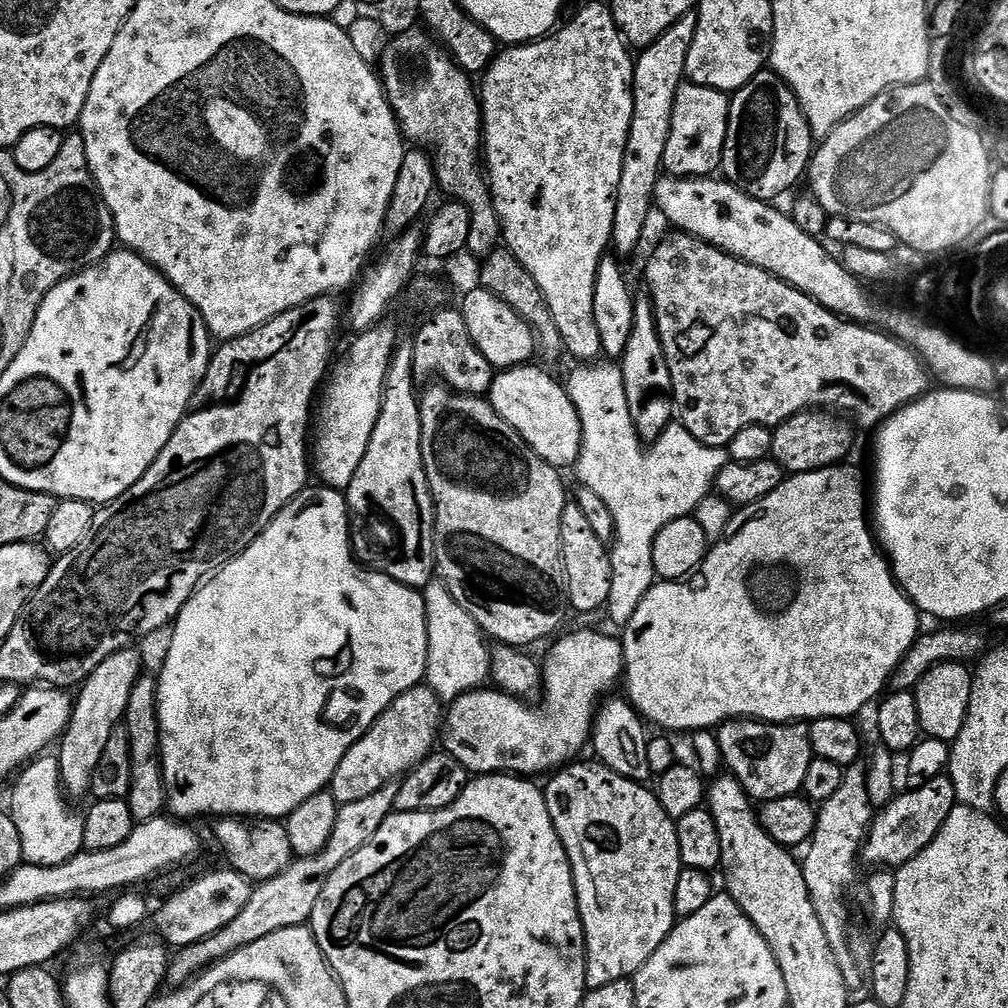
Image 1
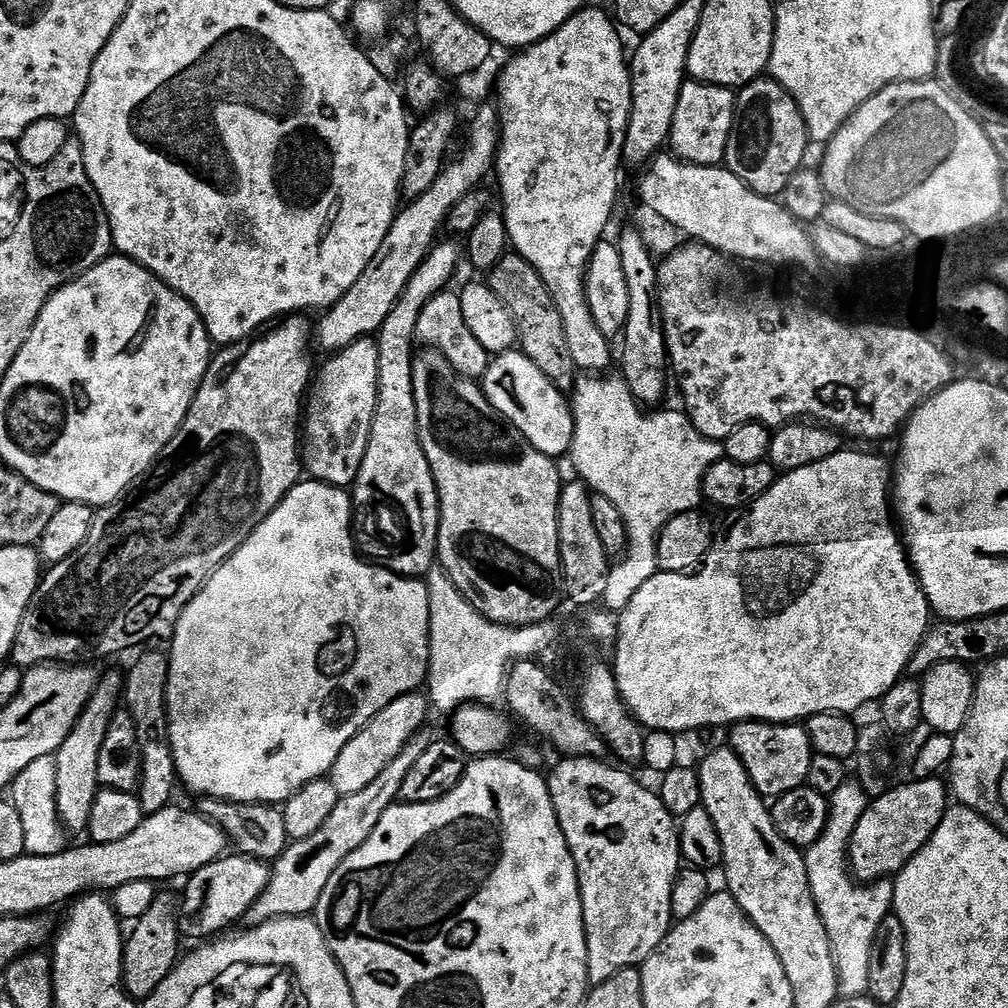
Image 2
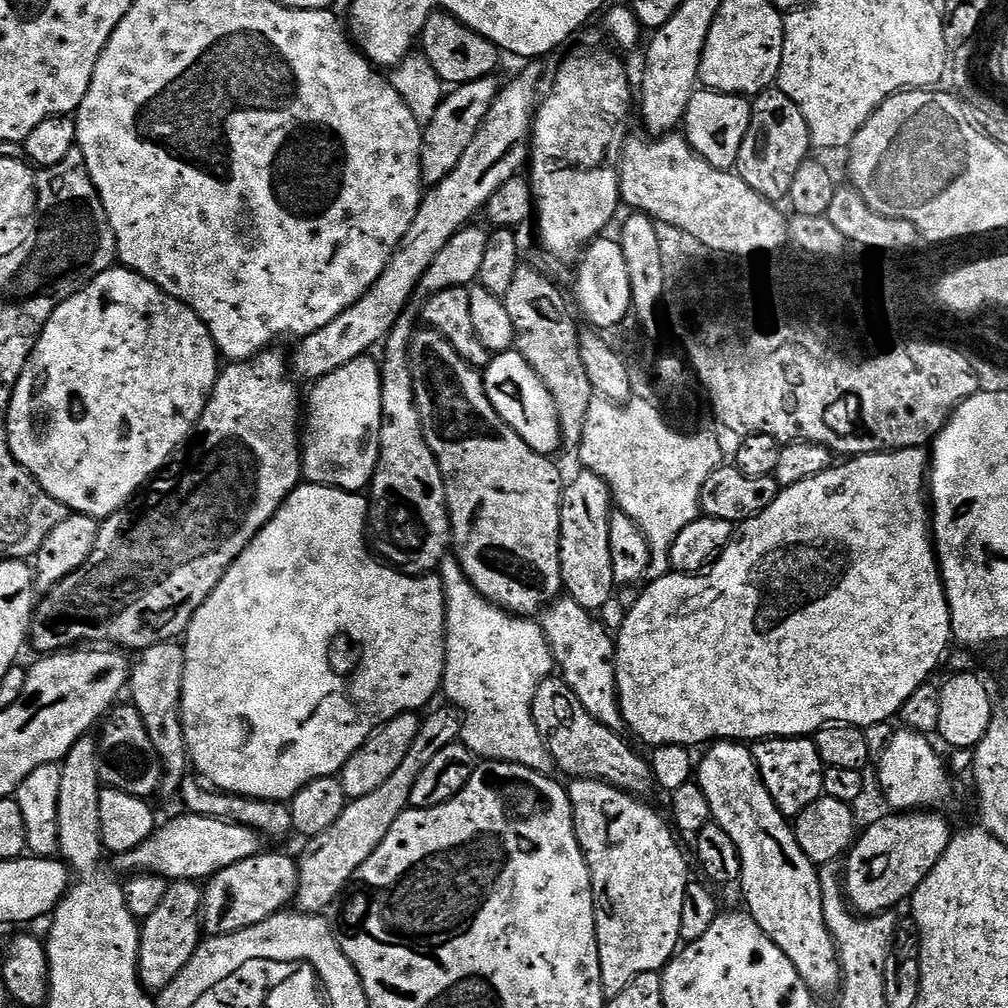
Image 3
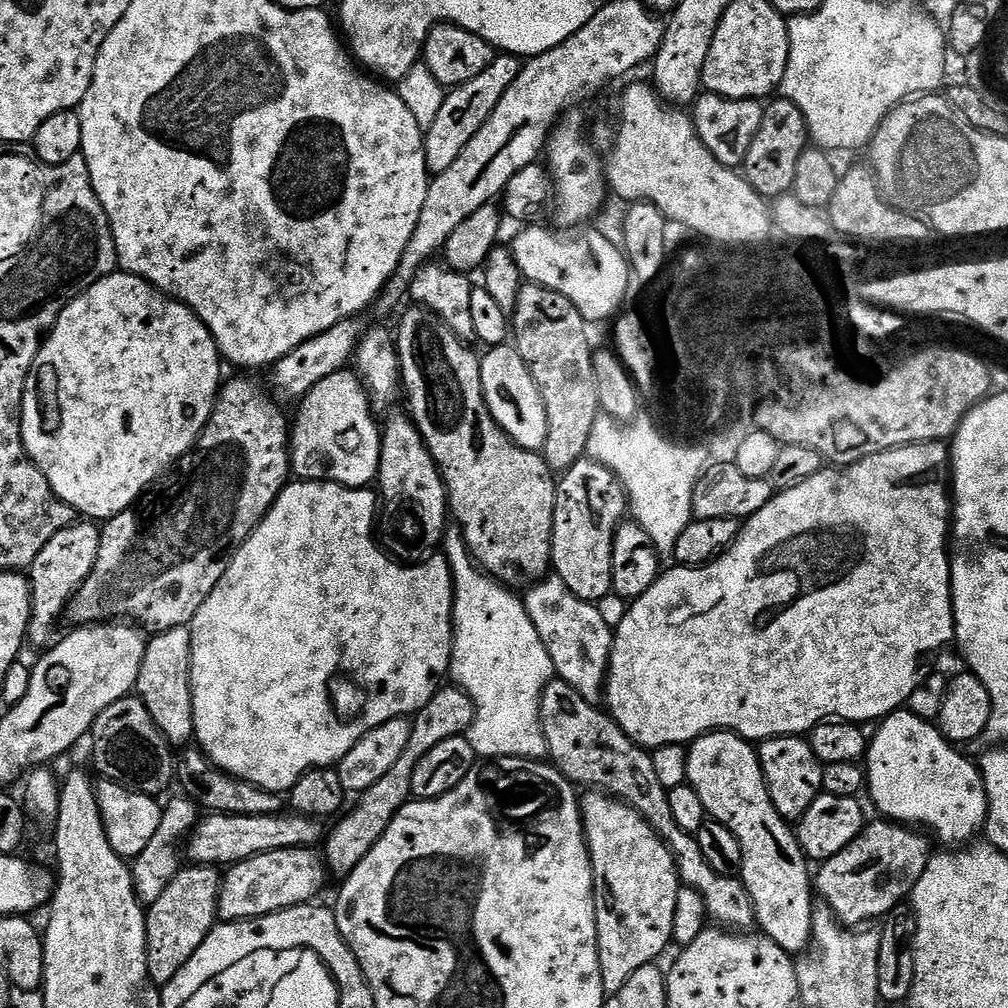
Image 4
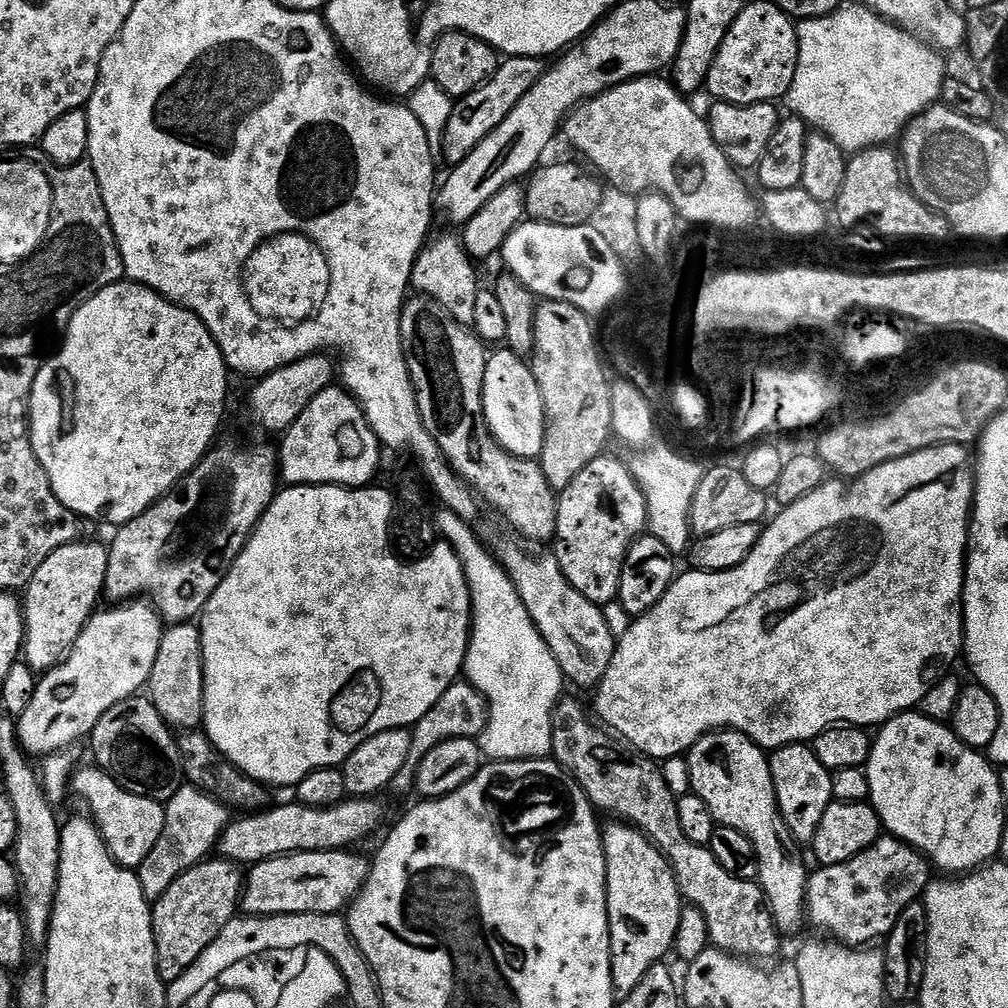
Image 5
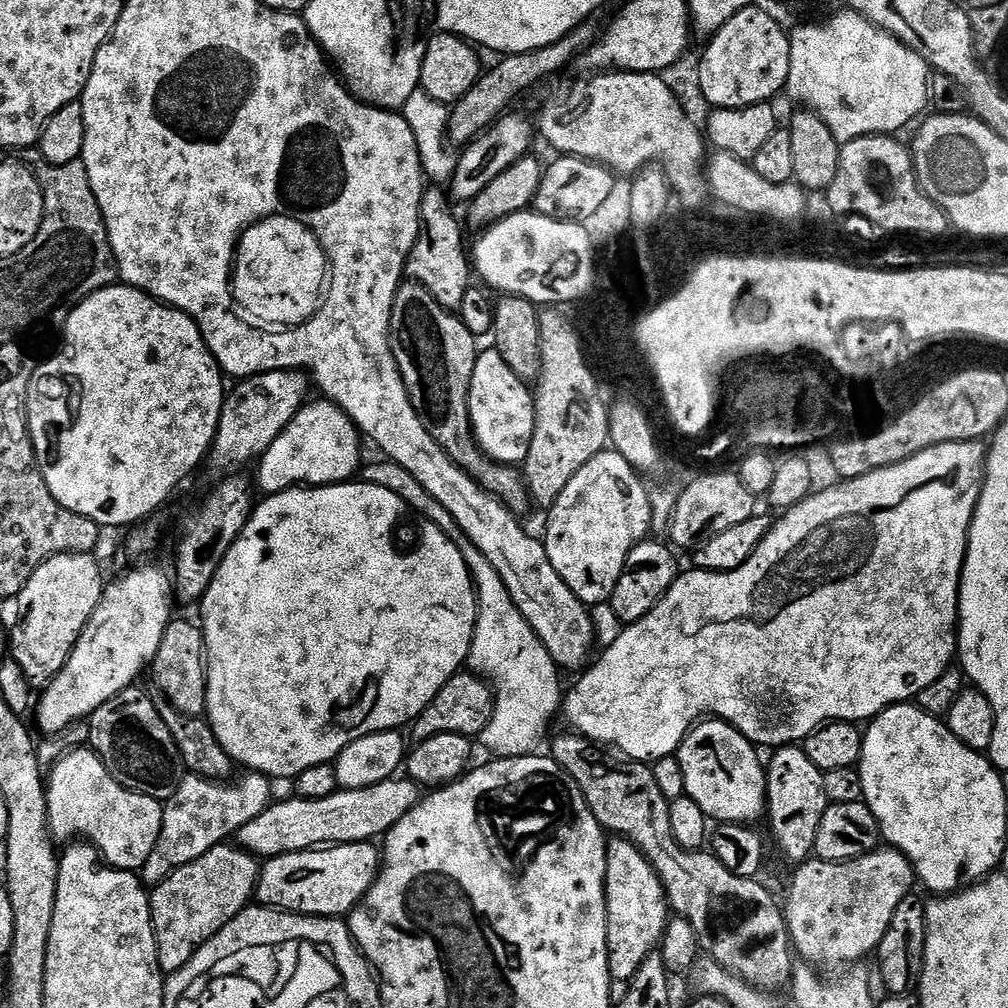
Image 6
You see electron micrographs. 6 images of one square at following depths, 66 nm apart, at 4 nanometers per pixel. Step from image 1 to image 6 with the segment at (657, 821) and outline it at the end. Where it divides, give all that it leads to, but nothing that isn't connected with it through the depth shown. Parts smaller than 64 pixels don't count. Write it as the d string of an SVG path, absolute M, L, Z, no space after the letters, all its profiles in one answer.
M623 838L613 839L613 844L607 849L607 915L610 917L611 923L616 923L616 932L620 935L620 940L611 941L610 955L608 957L611 975L617 980L624 982L631 981L633 976L640 968L645 958L644 948L648 948L648 944L652 944L652 940L656 940L656 936L664 939L660 934L660 928L667 931L668 922L664 919L664 907L669 905L667 896L660 900L660 892L665 888L656 888L656 882L659 876L656 869L652 866L652 861L632 843L631 840Z

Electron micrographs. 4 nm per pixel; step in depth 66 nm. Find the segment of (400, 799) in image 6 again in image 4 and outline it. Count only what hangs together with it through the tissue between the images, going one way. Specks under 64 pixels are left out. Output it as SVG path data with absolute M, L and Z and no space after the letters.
M212 814L209 820L197 823L187 837L188 856L196 866L231 866L283 848L312 848L325 839L326 828L321 821L295 814L245 816L243 814Z

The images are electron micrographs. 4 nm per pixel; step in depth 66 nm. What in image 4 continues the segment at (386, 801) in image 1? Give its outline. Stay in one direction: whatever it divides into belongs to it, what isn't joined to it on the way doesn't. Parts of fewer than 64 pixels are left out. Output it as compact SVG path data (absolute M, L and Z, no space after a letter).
M441 687L440 691L434 694L434 698L426 702L424 709L416 713L411 721L410 742L402 752L402 758L398 758L398 766L394 766L394 770L390 770L390 774L386 774L382 782L370 786L370 790L359 797L360 805L345 820L340 821L333 832L331 829L327 833L322 844L322 856L331 871L333 868L334 871L340 872L339 874L347 874L356 869L358 862L362 862L362 858L370 854L370 850L380 841L382 834L386 834L396 813L409 803L412 796L412 779L418 762L422 762L422 758L426 758L426 754L430 754L430 750L438 746L438 742L464 736L475 720L474 702L461 688Z

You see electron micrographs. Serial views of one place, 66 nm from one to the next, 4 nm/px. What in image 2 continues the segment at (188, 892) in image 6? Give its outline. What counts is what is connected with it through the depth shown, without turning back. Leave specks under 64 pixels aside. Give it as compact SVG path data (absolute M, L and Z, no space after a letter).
M164 894L157 895L154 906L150 906L150 910L146 910L146 914L141 920L135 921L136 928L127 937L124 948L124 978L123 986L127 990L129 996L137 1002L143 1002L148 999L150 994L154 994L154 990L158 990L158 986L162 986L164 979L172 973L178 961L181 959L180 952L180 932L182 936L182 928L176 925L176 916L178 920L178 904Z

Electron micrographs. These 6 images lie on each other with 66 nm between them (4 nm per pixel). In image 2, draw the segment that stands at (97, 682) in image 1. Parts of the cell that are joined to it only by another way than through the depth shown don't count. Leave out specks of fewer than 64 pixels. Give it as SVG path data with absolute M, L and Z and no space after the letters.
M112 672L101 679L95 694L78 718L74 730L66 738L62 749L62 771L58 774L58 814L69 833L87 833L90 822L90 810L94 810L94 798L101 791L98 782L98 754L102 750L102 741L106 738L106 726L118 710L122 700L122 676Z

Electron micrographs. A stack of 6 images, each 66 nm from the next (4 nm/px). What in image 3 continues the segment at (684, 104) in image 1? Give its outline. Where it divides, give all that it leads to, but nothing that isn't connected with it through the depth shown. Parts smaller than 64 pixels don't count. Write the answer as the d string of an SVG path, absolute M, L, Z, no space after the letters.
M698 90L686 106L682 135L696 154L723 172L731 172L738 162L738 150L742 150L742 138L750 130L752 100L747 96L735 96L725 92Z

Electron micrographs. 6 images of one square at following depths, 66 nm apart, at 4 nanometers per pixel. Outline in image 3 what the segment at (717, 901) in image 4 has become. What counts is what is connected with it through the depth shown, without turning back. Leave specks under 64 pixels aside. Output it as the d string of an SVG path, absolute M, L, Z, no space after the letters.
M553 674L540 683L534 694L532 713L534 726L538 726L538 734L542 734L557 769L568 778L604 780L637 798L648 798L651 794L654 781L649 761L640 757L620 732L602 726L602 722L593 718L586 706L578 702L575 687L559 675Z

